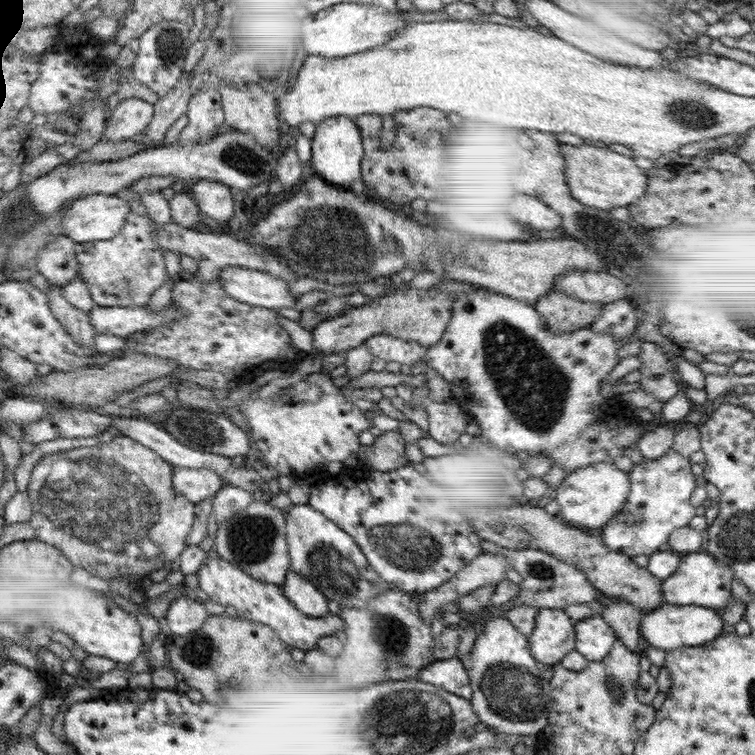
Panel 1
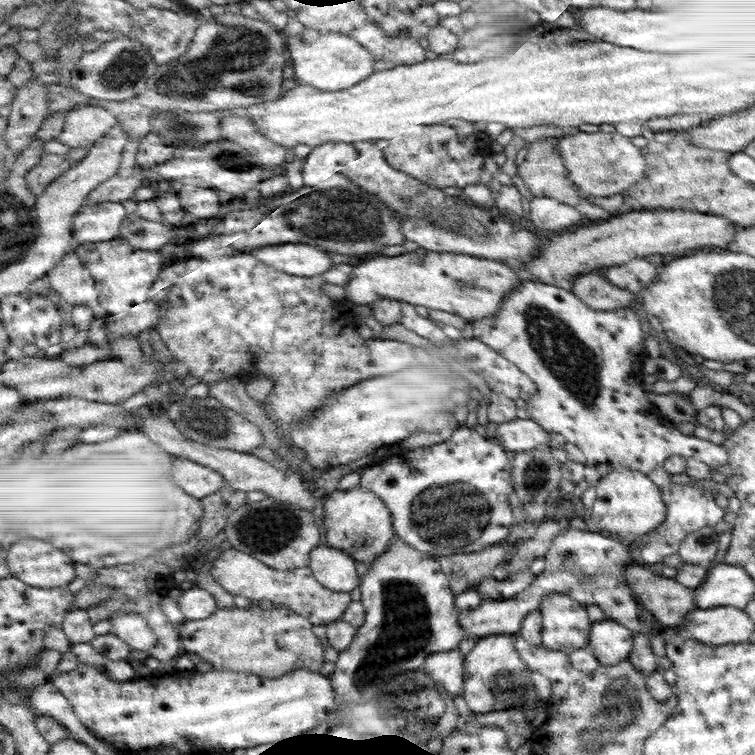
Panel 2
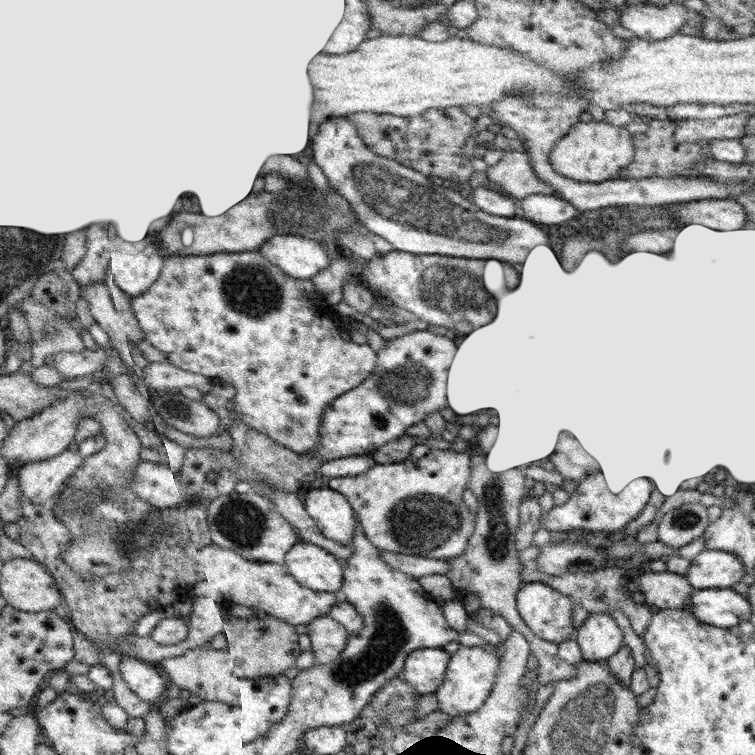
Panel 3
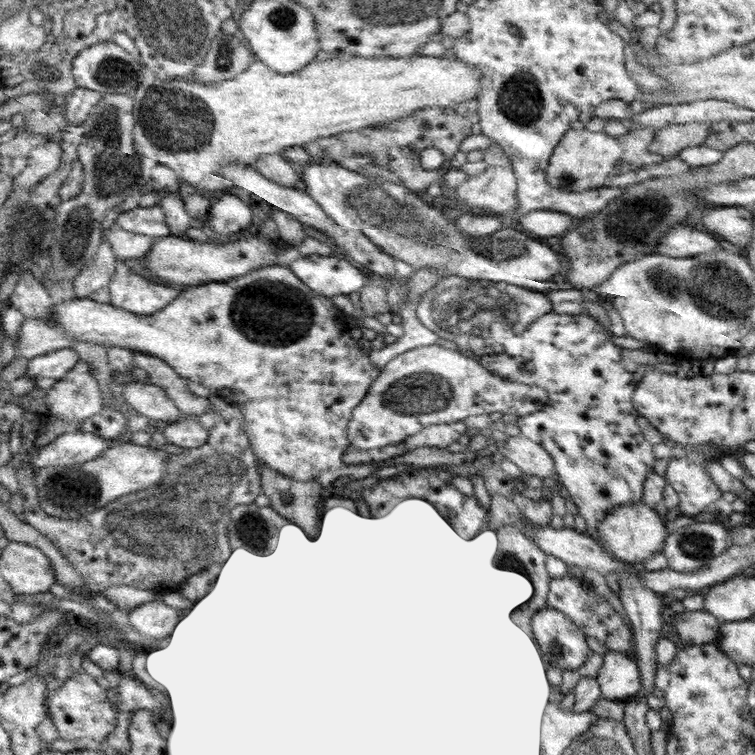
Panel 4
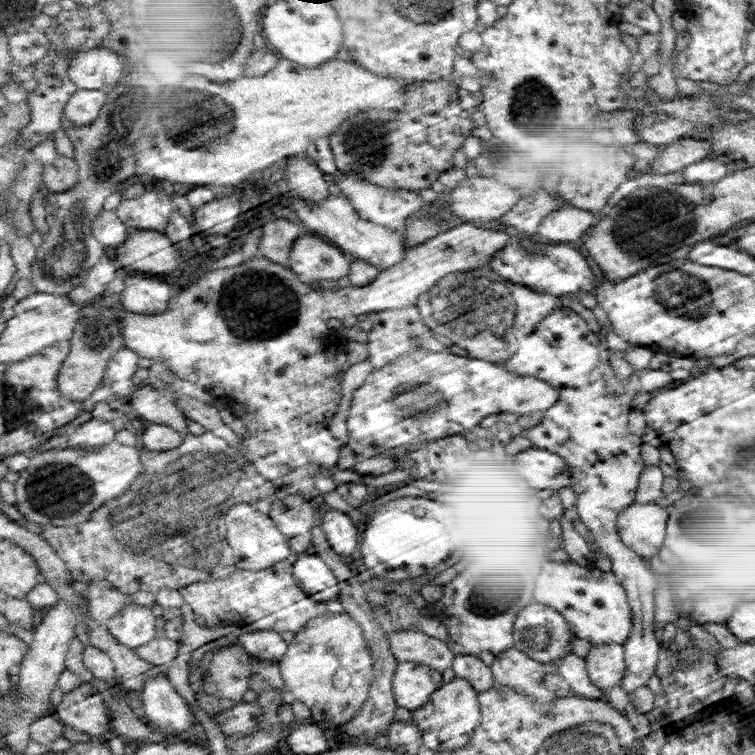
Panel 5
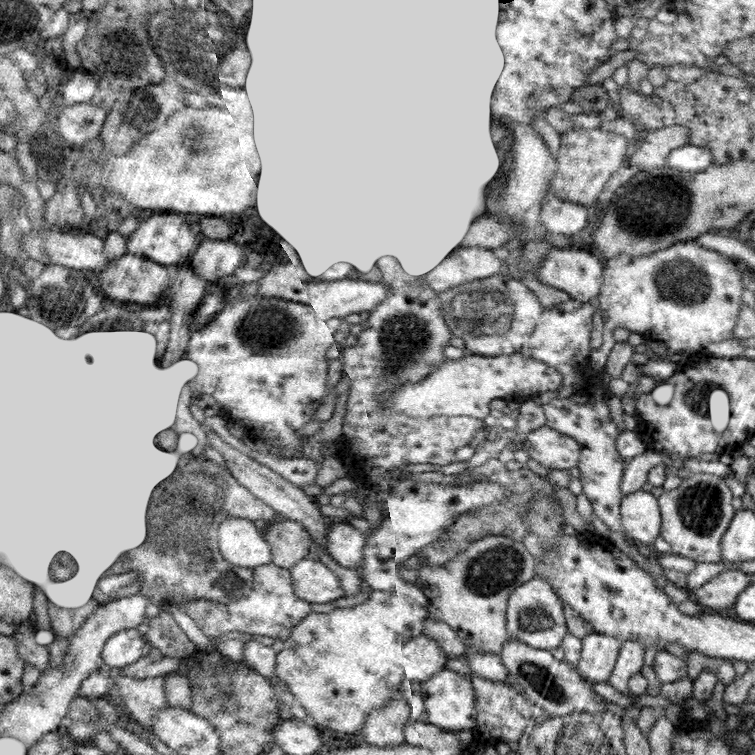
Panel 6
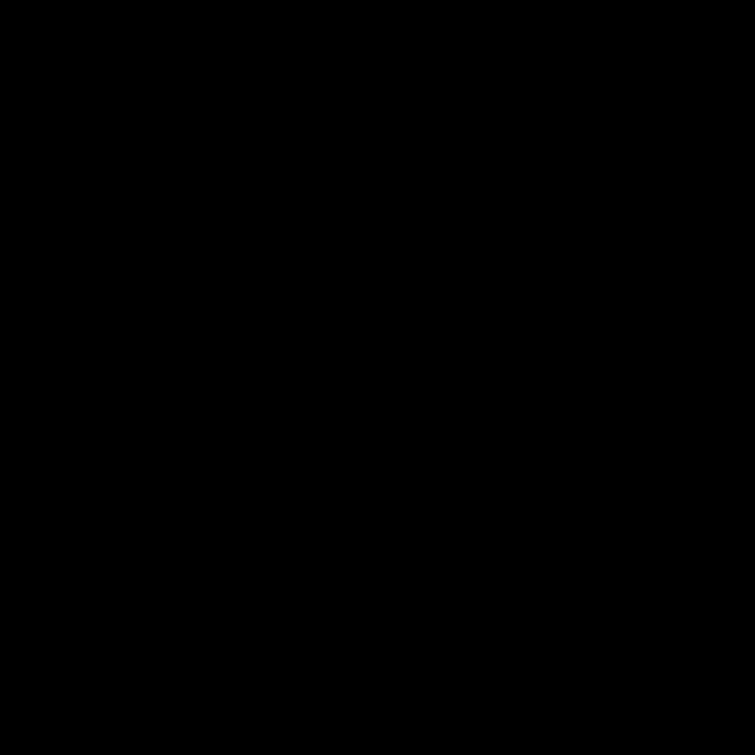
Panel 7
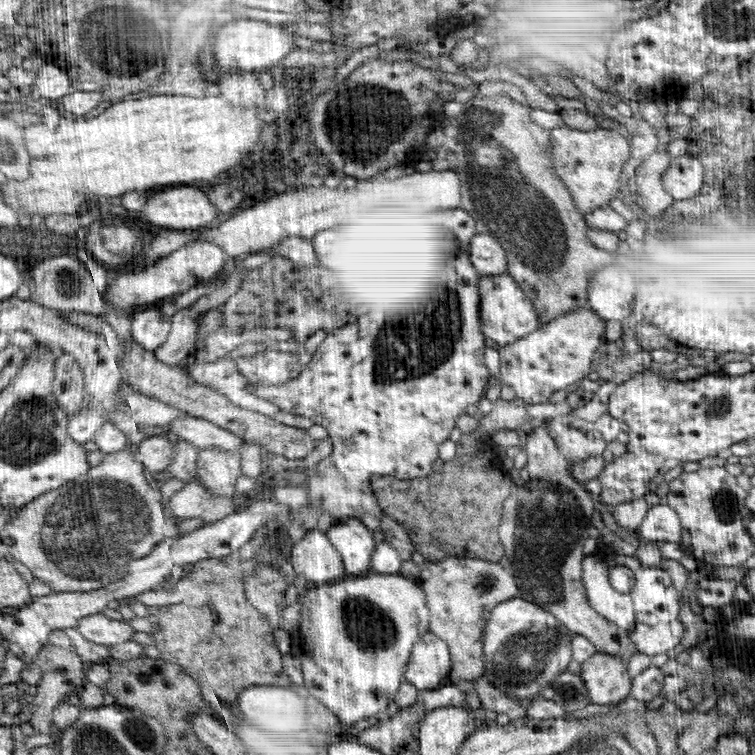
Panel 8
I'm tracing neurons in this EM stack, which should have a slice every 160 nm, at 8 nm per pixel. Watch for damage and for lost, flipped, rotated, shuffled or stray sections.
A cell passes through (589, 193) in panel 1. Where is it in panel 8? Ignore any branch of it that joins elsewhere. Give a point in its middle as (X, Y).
(590, 164)

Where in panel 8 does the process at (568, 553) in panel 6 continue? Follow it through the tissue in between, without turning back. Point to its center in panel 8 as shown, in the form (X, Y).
(650, 614)

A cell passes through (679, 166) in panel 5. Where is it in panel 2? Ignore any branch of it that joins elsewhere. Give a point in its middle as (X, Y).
(731, 132)

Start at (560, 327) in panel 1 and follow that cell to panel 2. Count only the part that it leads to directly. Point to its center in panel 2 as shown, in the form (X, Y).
(596, 292)

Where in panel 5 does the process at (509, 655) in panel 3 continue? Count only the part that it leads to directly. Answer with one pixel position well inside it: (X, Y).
(513, 730)

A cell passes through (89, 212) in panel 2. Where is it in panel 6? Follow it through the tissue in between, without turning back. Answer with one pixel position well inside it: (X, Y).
(166, 240)

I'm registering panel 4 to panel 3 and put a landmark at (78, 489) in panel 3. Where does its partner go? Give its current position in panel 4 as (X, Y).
(85, 476)

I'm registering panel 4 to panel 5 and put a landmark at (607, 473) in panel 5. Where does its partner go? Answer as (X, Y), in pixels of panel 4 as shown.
(608, 477)

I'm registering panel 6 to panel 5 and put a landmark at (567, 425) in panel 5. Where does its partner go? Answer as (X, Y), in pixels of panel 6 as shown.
(563, 410)

